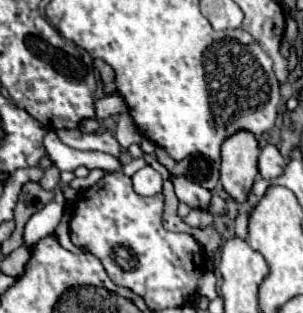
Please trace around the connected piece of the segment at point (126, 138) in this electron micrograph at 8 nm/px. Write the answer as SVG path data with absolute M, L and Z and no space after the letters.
M125 111L125 113L119 117L119 121L117 121L115 139L119 141L119 145L123 145L123 149L127 149L127 147L133 145L133 143L139 145L139 143L143 141L143 137L137 133L137 129L135 129L135 125L133 125L133 121L131 121L131 117L129 117L127 111Z

